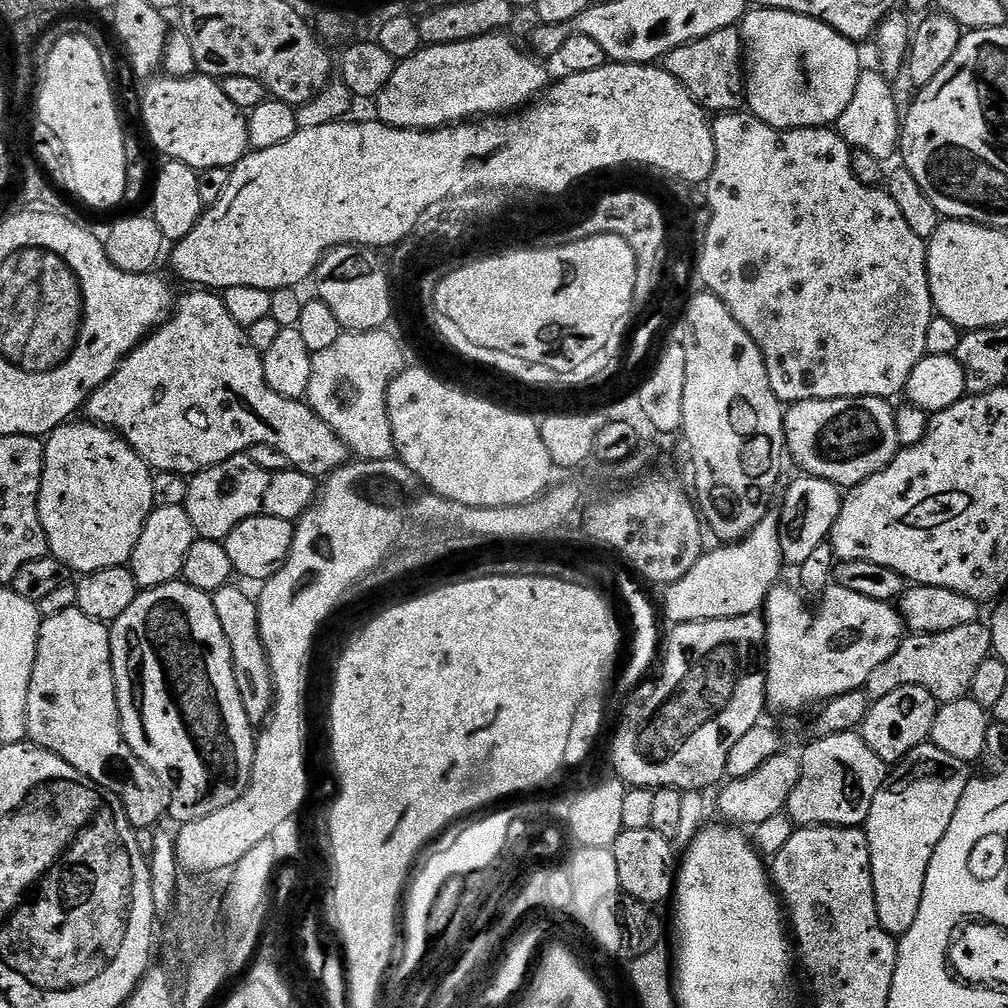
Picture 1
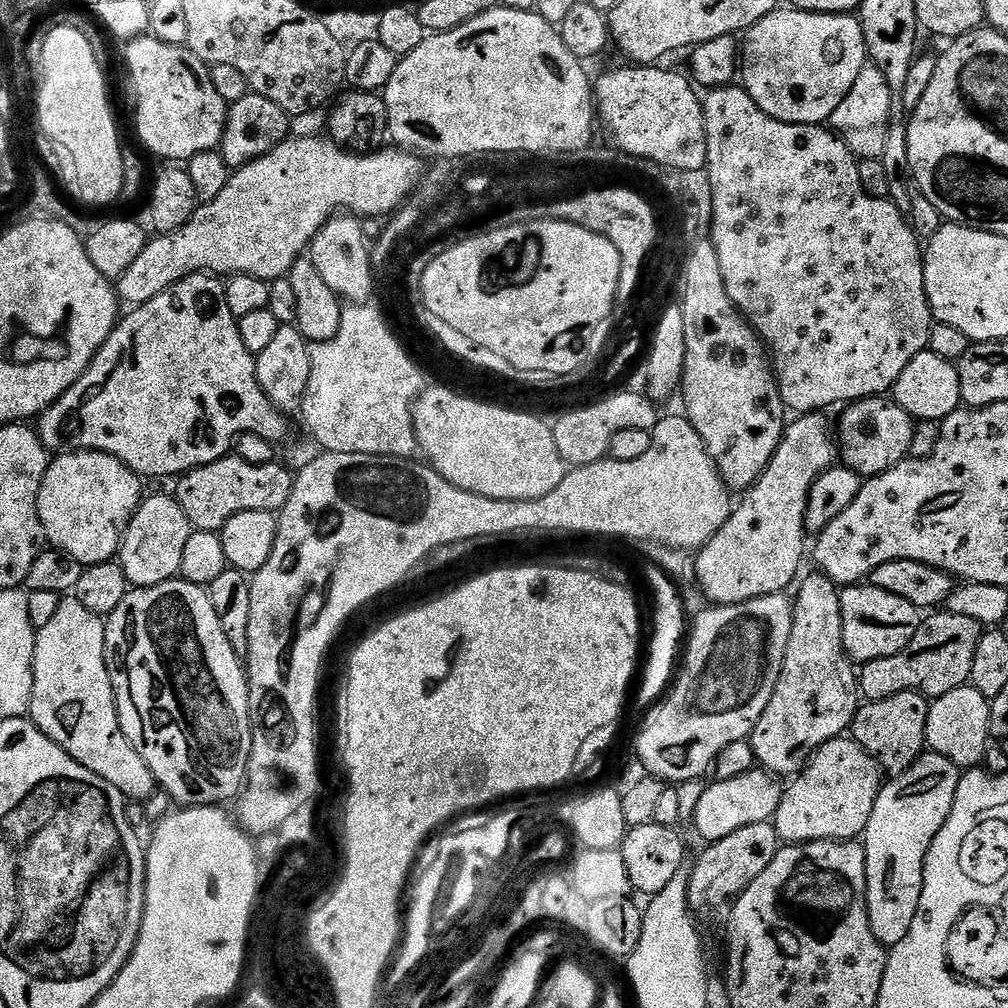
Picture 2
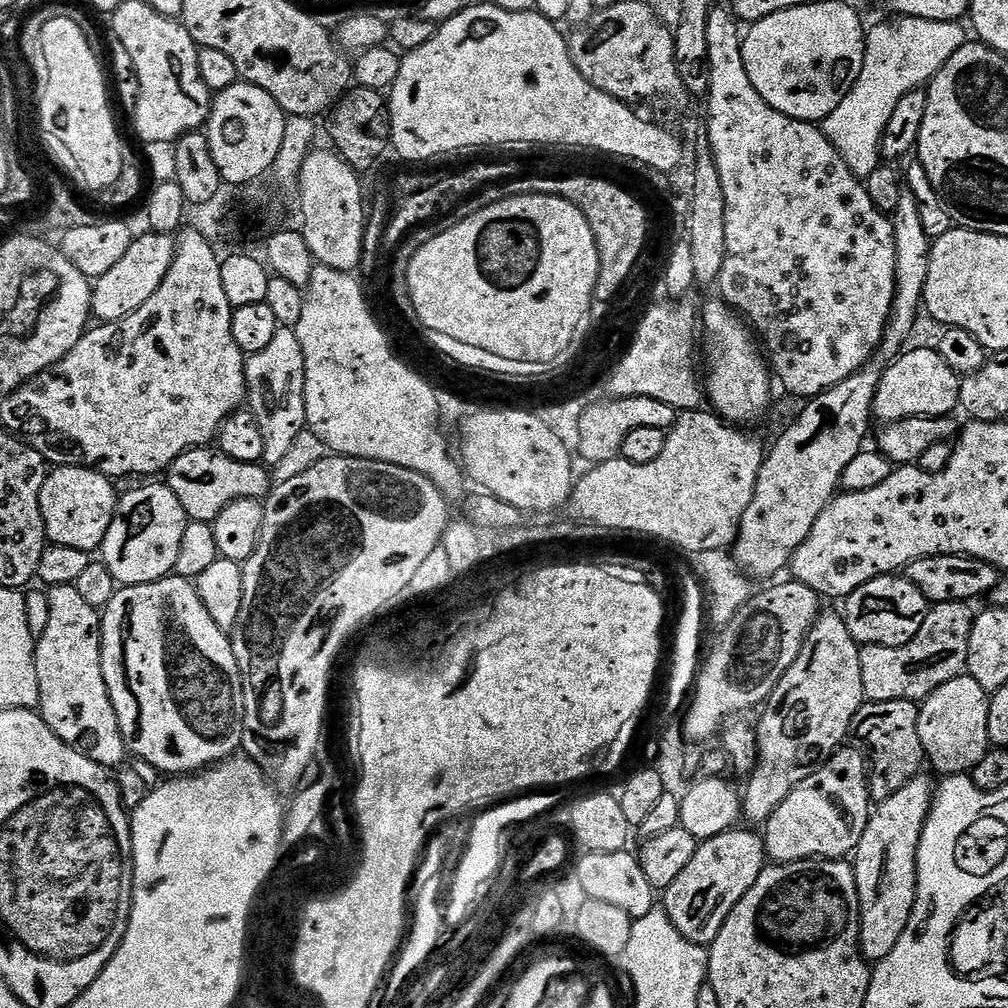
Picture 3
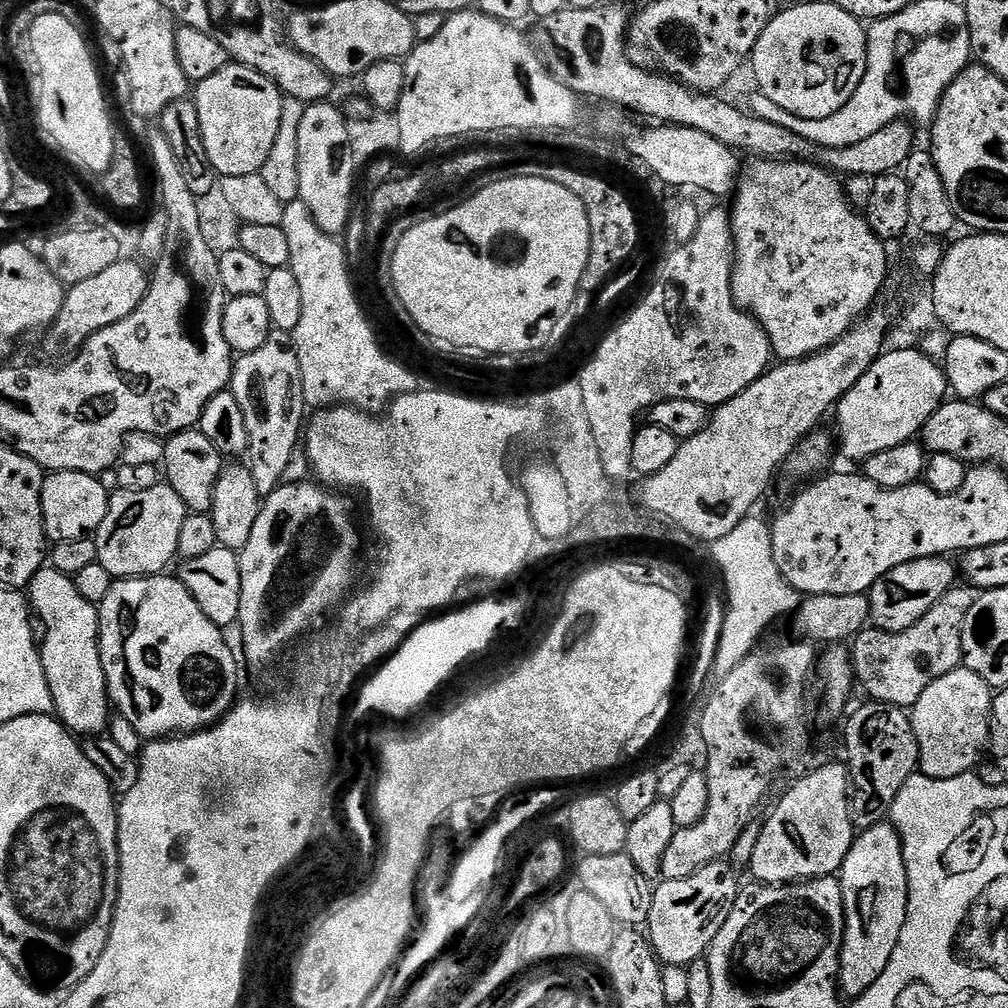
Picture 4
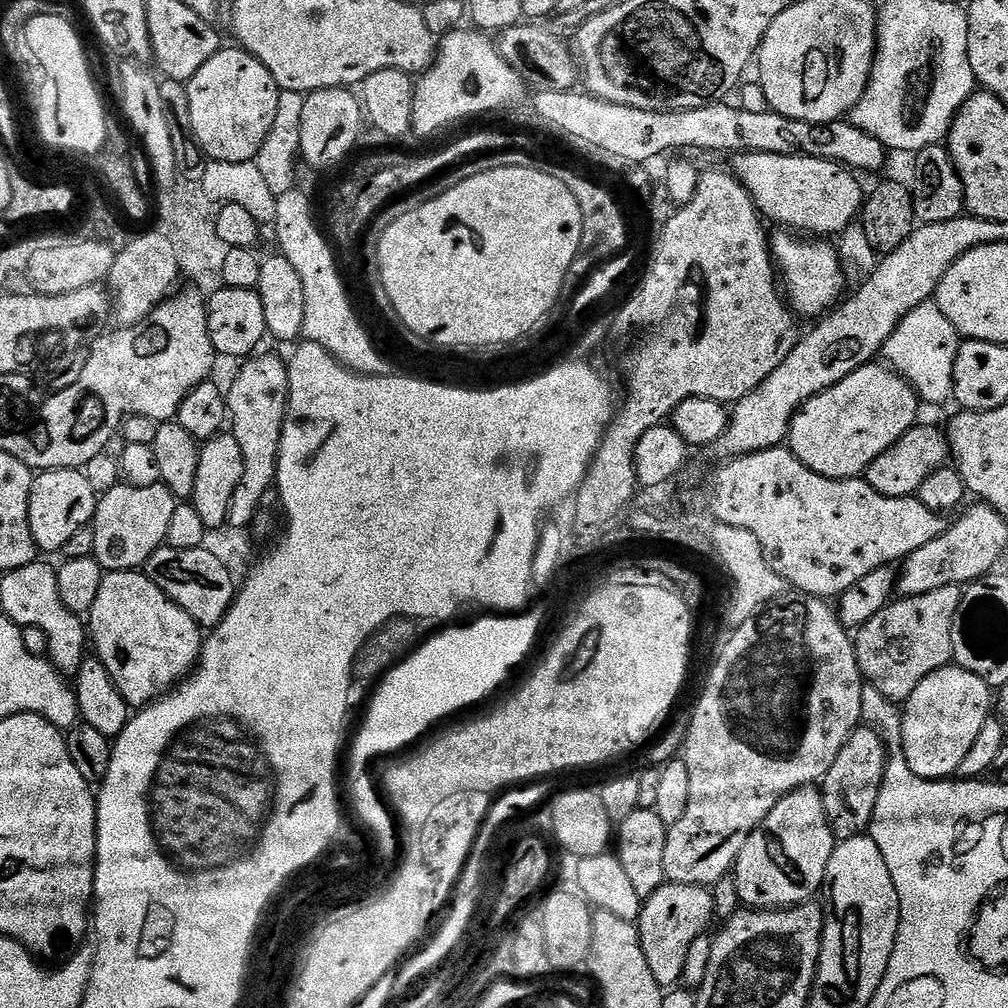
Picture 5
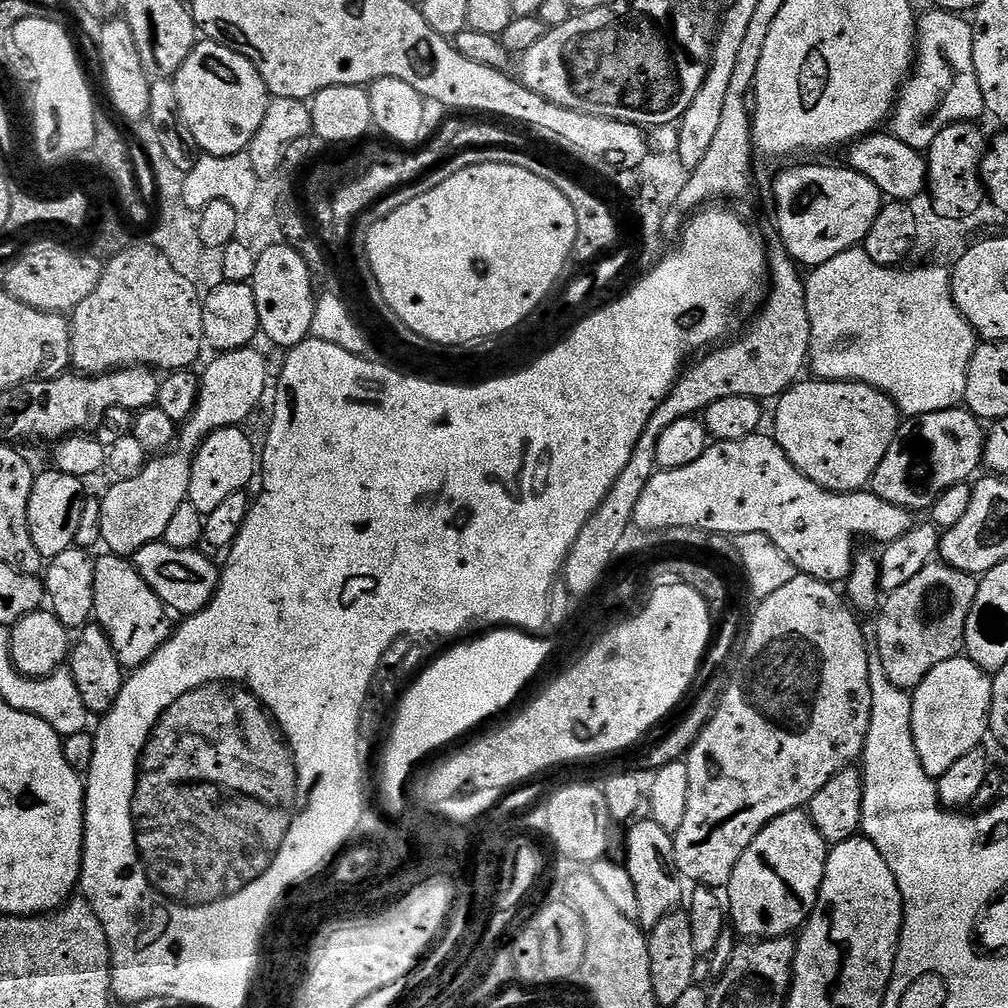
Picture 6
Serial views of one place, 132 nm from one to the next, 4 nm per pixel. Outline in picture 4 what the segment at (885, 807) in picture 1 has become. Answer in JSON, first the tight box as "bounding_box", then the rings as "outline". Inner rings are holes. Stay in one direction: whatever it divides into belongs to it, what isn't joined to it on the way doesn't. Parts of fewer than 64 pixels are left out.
{"bounding_box":[838,823,908,998],"outline":[[[891,823],[863,829],[853,839],[838,879],[844,891],[844,945],[840,947],[838,987],[845,997],[855,998],[882,978],[890,954],[900,941],[902,926],[906,926],[908,879],[904,848]]]}

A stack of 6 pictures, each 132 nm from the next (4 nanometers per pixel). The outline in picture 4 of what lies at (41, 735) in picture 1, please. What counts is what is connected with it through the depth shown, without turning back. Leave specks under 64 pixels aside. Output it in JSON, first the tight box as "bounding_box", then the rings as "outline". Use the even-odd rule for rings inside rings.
{"bounding_box":[26,566,110,737],"outline":[[[51,566],[40,569],[26,589],[30,608],[42,618],[46,634],[39,645],[46,682],[54,698],[55,715],[77,737],[102,733],[109,727],[110,701],[108,683],[100,657],[100,614],[97,605],[82,598],[71,576]]]}

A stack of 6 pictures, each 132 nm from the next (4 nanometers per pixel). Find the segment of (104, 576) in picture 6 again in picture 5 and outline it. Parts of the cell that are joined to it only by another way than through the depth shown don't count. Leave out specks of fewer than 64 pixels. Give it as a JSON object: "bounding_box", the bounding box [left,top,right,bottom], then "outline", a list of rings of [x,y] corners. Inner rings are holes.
{"bounding_box":[86,571,202,702],"outline":[[[143,571],[107,573],[98,590],[98,598],[94,598],[92,611],[87,613],[86,624],[90,629],[91,643],[92,640],[96,643],[95,655],[109,672],[113,687],[127,702],[155,702],[197,667],[202,647],[201,625]]]}

